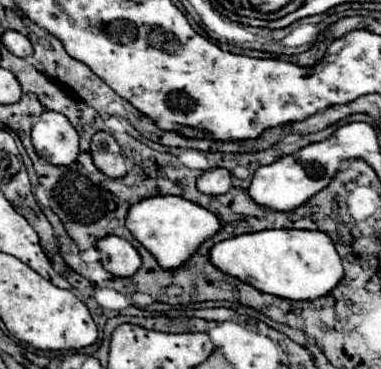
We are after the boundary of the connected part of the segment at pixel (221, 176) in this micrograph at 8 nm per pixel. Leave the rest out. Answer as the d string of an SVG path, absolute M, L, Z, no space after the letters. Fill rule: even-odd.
M212 168L198 178L198 190L208 196L220 196L230 190L230 182L232 174L226 168Z

